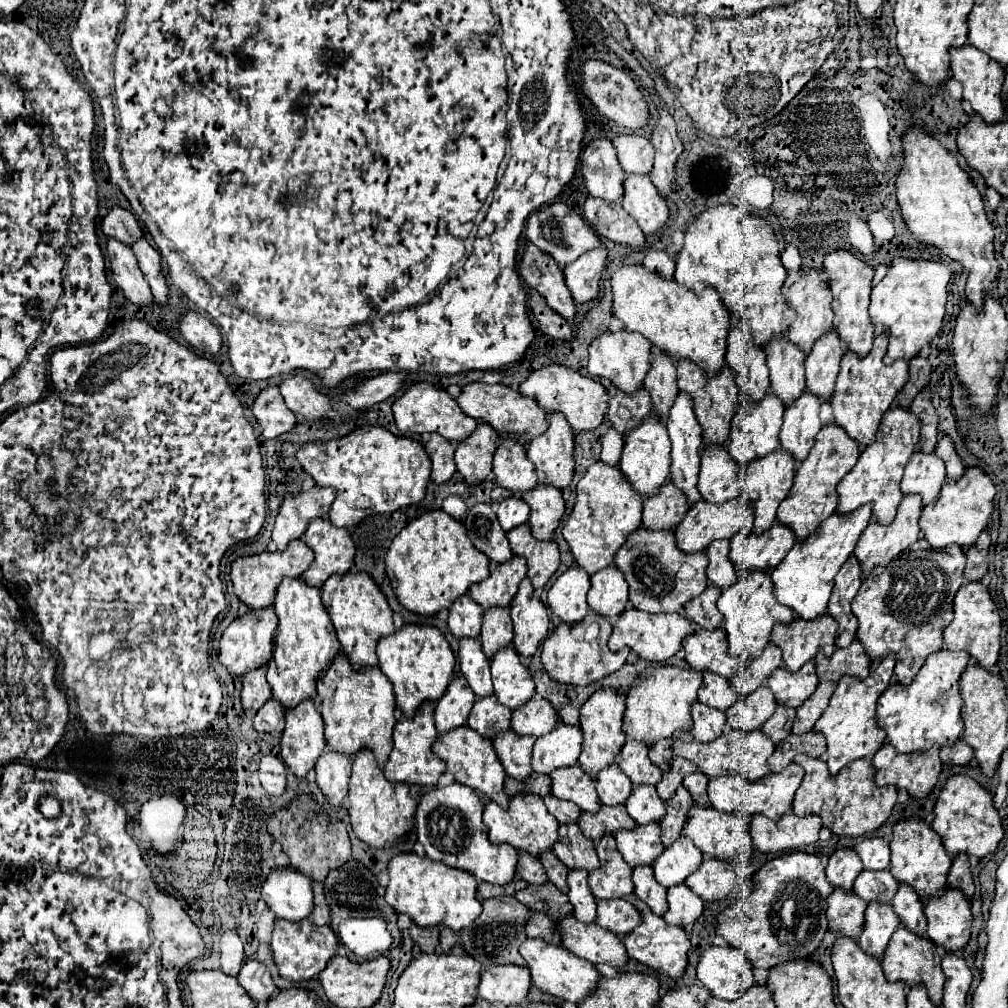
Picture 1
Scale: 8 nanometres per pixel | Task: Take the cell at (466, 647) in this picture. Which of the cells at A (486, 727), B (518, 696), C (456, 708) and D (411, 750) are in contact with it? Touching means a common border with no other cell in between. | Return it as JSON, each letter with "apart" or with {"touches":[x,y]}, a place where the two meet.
{"A":{"touches":[485,696]},"B":{"touches":[491,678]},"C":{"touches":[468,685]},"D":"apart"}

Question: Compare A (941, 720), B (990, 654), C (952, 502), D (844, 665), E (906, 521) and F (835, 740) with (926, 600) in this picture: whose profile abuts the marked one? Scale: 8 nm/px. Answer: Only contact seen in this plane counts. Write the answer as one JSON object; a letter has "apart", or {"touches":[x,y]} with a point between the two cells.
{"A":{"touches":[919,668]},"B":{"touches":[953,614]},"C":{"touches":[944,547]},"D":{"touches":[864,650]},"E":{"touches":[892,559]},"F":{"touches":[885,658]}}

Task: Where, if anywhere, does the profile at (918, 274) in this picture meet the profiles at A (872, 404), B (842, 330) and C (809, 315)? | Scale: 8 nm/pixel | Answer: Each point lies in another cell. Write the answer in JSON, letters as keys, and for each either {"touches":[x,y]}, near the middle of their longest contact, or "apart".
{"A":{"touches":[886,349]},"B":{"touches":[868,313]},"C":"apart"}

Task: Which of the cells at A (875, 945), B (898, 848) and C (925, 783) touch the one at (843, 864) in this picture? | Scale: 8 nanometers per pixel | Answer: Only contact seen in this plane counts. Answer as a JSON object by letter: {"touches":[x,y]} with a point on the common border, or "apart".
{"A":"apart","B":"apart","C":"apart"}

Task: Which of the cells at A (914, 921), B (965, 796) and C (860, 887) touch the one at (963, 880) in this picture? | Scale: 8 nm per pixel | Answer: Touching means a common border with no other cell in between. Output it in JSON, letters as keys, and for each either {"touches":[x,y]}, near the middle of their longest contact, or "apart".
{"A":"apart","B":{"touches":[962,852]},"C":"apart"}

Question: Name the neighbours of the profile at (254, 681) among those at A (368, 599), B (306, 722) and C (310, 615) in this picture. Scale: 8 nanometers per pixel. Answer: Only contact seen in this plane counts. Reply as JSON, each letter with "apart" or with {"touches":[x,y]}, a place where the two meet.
{"A":"apart","B":"apart","C":{"touches":[268,682]}}

